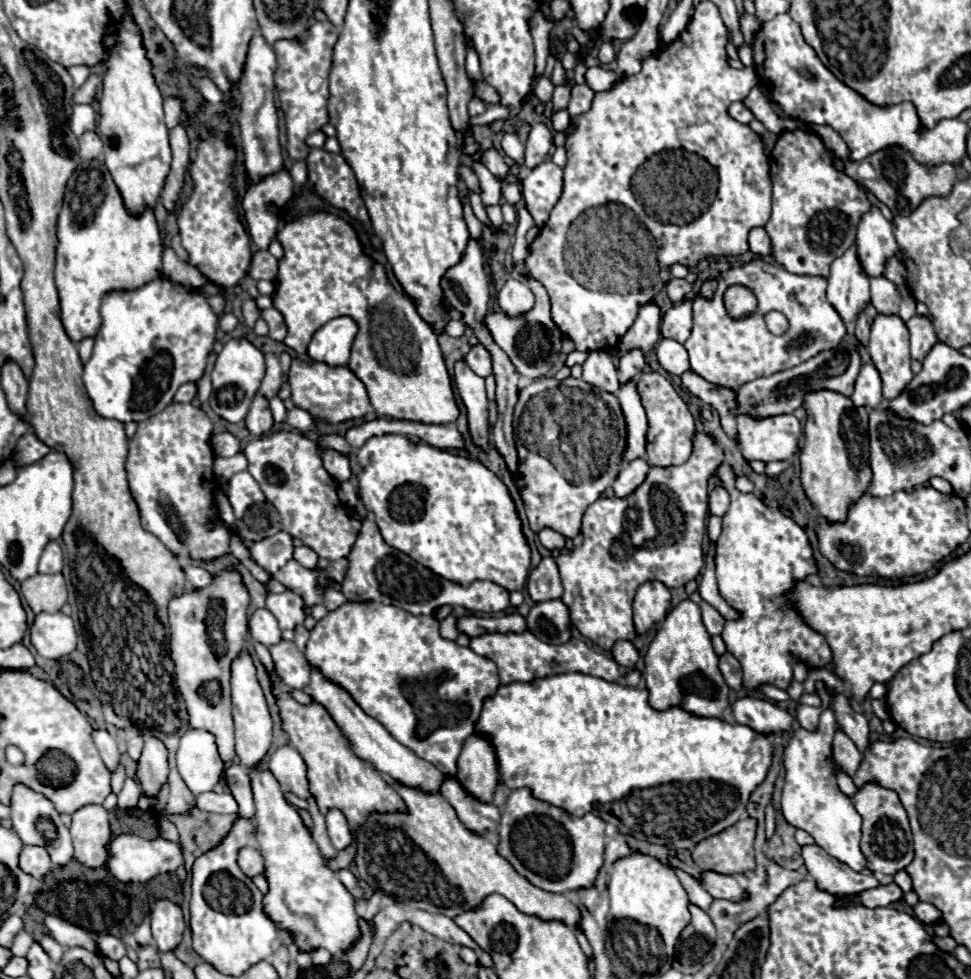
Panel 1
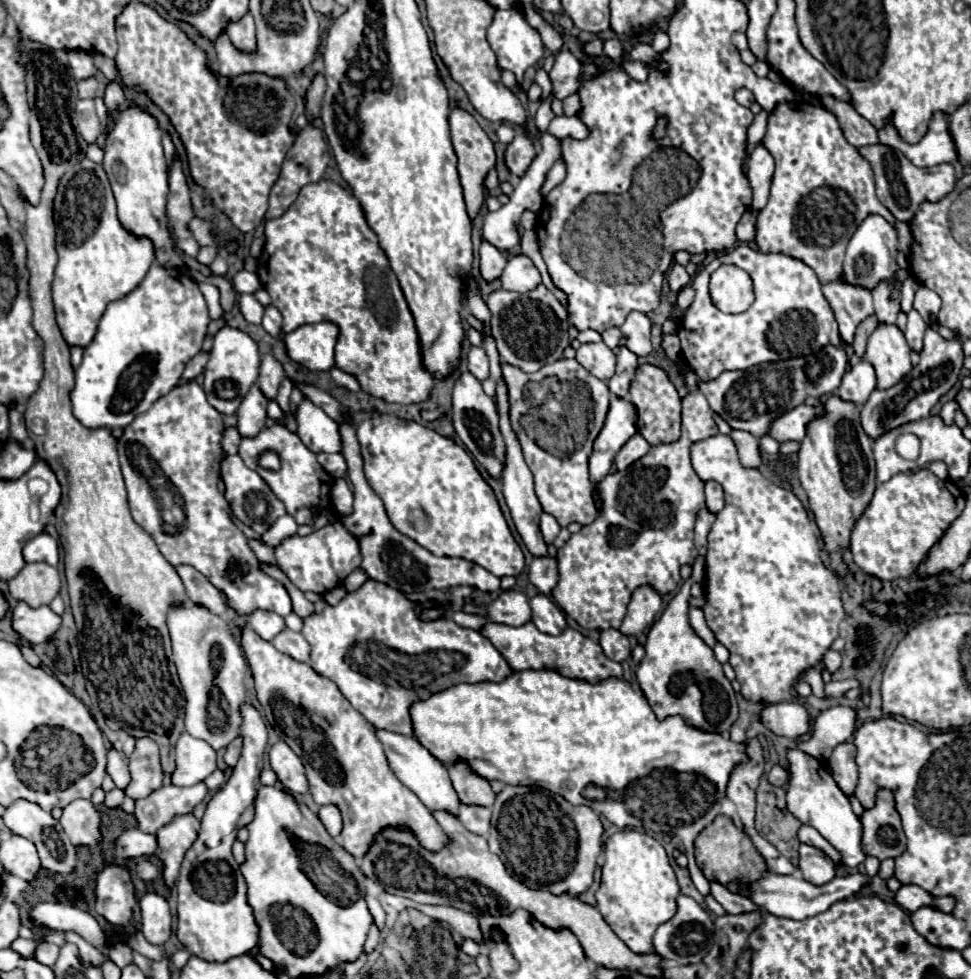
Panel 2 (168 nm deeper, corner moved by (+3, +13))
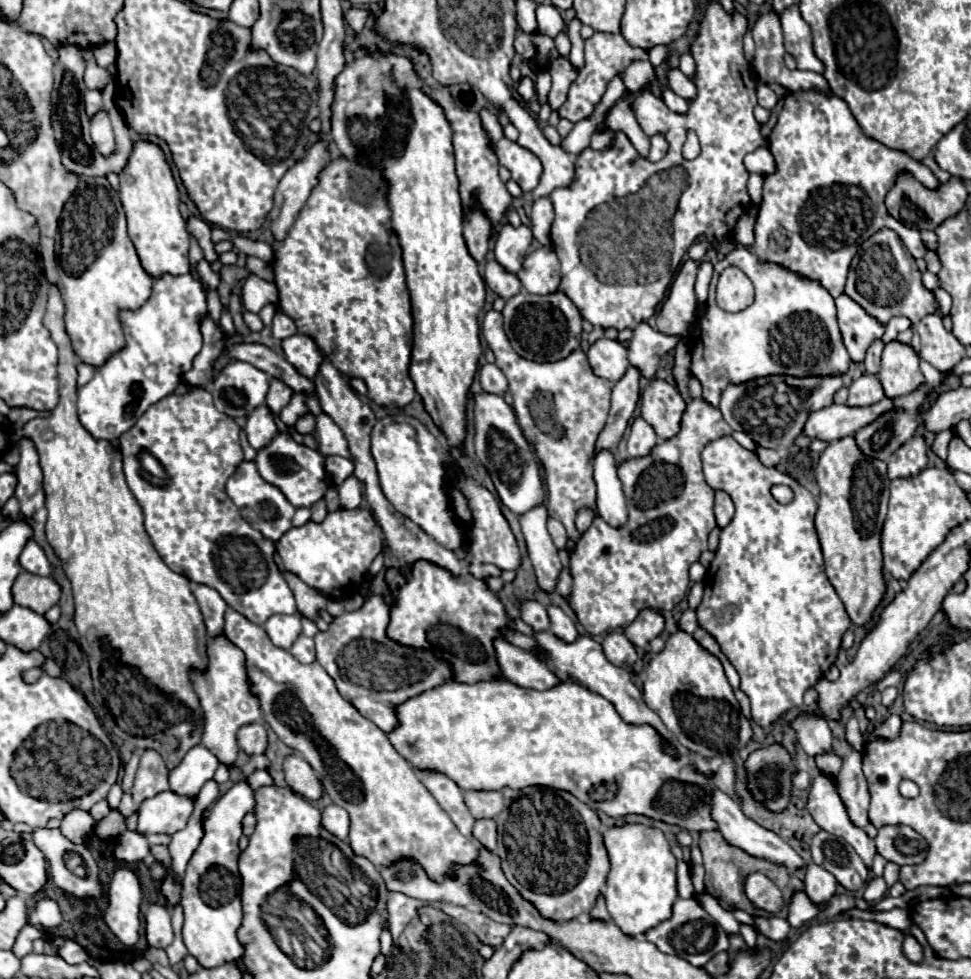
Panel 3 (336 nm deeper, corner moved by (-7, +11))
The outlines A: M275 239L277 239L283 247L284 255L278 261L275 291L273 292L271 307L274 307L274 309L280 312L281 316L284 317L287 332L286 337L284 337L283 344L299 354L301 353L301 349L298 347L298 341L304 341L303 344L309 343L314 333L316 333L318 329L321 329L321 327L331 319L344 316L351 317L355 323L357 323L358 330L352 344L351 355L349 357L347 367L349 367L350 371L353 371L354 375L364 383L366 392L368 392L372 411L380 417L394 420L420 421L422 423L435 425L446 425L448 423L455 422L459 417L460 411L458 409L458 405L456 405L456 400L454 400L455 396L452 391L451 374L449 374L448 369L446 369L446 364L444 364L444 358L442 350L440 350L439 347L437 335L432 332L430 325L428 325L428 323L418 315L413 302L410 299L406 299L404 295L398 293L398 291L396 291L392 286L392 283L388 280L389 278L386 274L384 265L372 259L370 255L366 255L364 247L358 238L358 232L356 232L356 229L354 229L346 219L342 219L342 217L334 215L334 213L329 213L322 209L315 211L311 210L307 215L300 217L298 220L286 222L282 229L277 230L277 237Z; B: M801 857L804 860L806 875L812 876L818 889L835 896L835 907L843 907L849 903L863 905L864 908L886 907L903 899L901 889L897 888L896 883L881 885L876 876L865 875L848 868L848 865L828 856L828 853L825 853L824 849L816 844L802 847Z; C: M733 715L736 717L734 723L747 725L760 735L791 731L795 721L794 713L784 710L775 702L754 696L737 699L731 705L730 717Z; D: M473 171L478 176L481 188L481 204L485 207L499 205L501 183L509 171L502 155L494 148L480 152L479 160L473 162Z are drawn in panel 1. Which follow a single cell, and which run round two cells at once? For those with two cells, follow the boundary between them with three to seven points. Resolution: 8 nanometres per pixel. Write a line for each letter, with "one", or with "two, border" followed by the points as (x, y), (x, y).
A: one
B: two, border (880, 885), (855, 893), (837, 894), (835, 896)
C: one
D: two, border (478, 160), (488, 169), (498, 179)

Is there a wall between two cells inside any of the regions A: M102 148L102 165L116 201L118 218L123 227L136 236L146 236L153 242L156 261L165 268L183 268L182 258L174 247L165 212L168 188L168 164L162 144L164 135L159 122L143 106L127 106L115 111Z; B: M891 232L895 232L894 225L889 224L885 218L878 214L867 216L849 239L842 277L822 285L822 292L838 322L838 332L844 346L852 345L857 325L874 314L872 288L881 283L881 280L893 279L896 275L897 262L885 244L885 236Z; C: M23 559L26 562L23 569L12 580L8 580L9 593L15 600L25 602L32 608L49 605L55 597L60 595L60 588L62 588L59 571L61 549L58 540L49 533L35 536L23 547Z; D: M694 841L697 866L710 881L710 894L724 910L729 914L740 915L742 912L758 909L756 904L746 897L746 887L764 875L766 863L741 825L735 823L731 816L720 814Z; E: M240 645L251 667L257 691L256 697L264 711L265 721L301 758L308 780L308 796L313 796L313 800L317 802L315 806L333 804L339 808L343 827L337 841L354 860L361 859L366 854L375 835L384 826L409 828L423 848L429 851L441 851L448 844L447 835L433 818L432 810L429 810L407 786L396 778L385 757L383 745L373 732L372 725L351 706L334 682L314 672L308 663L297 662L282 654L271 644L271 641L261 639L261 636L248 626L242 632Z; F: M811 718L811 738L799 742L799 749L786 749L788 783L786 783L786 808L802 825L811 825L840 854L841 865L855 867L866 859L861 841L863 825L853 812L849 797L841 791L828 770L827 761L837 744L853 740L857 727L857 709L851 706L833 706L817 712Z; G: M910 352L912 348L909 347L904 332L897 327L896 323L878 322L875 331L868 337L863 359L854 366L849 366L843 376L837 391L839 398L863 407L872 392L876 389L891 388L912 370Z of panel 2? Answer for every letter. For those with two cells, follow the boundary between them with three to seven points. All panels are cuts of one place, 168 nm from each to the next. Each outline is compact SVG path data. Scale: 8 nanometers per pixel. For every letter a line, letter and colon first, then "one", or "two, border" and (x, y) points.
A: one
B: two, border (842, 277), (850, 283), (867, 287), (870, 290)
C: two, border (26, 563), (44, 562), (58, 567)
D: two, border (710, 881), (715, 879), (723, 883), (731, 891), (744, 894)
E: one
F: two, border (799, 749), (813, 756), (826, 762)
G: two, border (863, 359), (874, 369), (876, 388)

